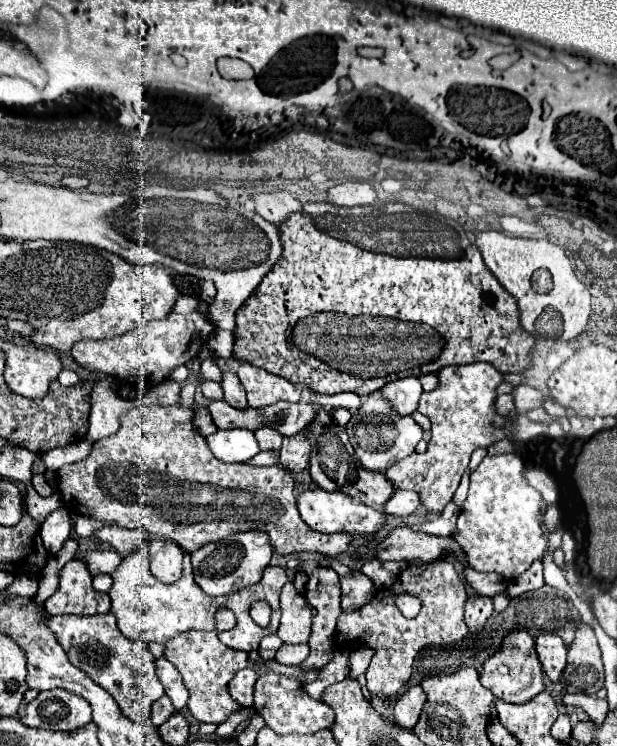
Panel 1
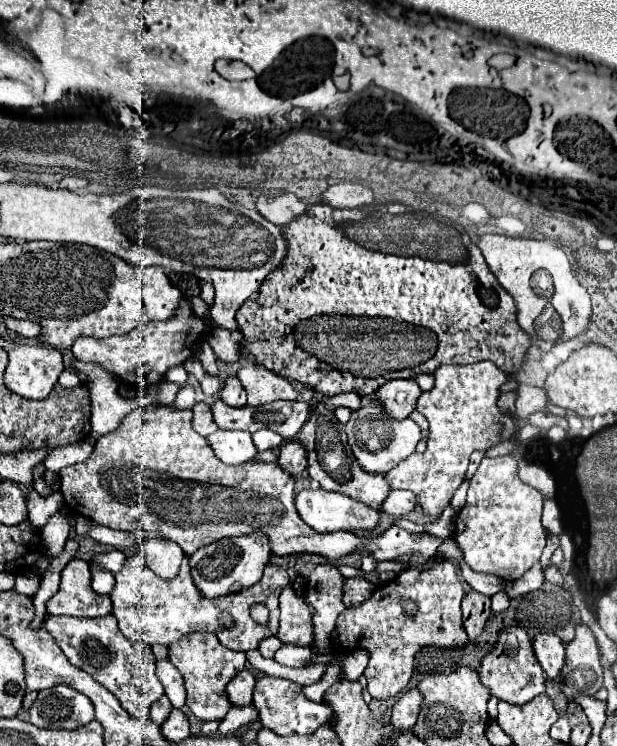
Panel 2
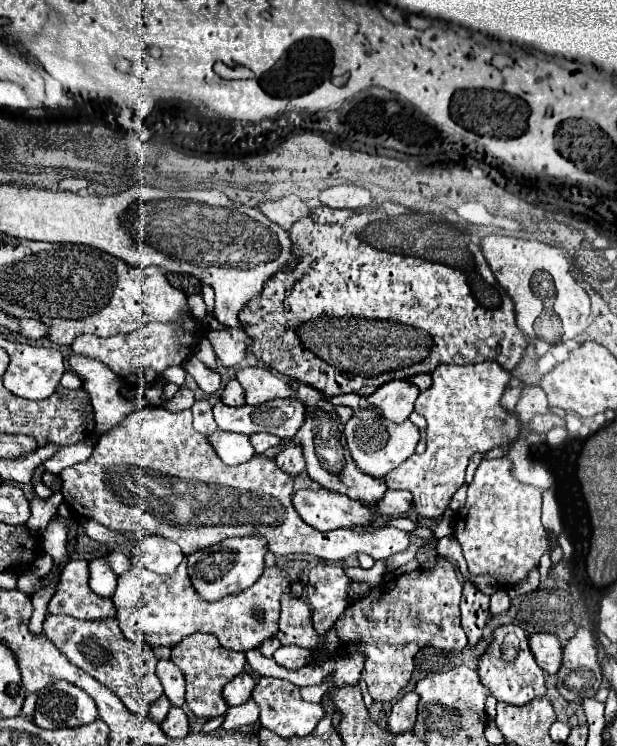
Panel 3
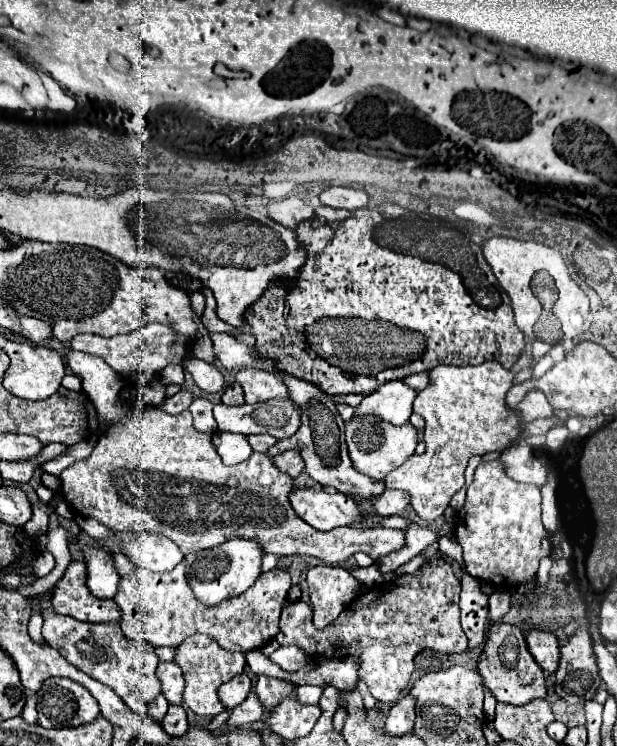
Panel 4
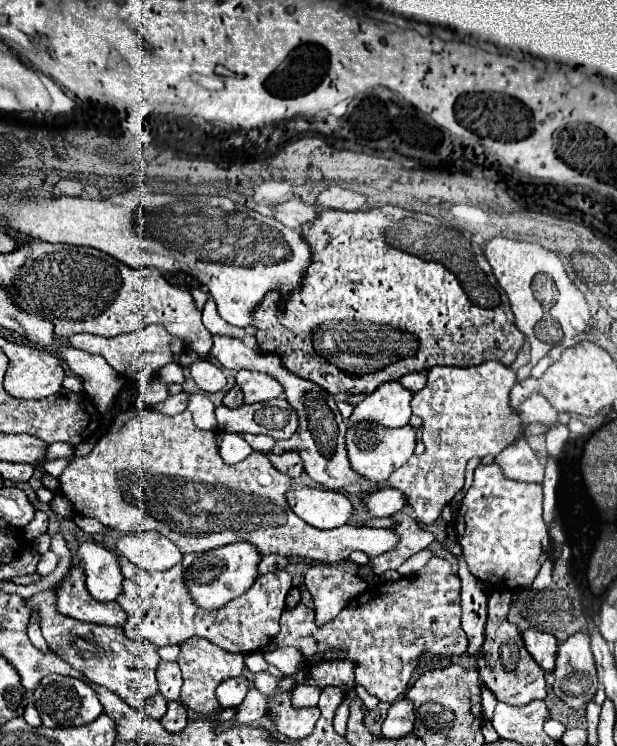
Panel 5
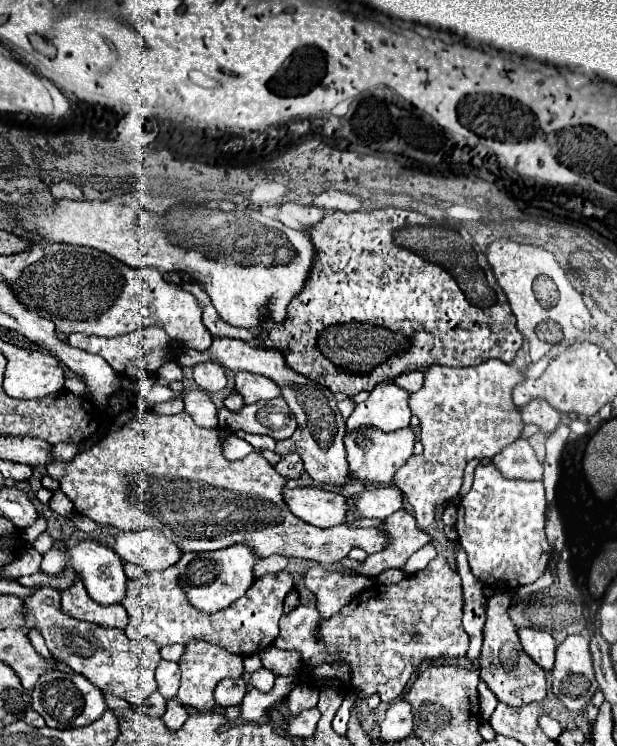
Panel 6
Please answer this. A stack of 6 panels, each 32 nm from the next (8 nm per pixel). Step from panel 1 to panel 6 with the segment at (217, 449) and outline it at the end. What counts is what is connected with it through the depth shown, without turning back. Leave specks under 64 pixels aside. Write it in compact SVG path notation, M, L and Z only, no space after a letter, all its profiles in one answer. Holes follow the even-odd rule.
M228 434L226 440L222 440L222 450L224 450L226 460L240 460L240 458L248 456L254 448L246 440L242 440L240 436Z

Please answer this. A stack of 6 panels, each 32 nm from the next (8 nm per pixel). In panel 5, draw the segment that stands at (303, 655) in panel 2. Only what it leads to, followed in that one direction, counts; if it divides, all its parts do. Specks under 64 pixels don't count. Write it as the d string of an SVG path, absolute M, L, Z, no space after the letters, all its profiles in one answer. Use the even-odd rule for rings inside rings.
M276 648L272 652L264 652L264 658L278 666L286 676L292 676L296 674L300 668L304 668L304 658L300 656L298 648Z

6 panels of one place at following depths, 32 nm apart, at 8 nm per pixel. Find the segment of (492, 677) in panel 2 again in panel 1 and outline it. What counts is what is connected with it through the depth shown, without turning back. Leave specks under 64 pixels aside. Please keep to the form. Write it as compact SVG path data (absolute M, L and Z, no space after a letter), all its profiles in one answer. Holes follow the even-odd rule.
M514 630L502 640L502 648L484 662L484 668L480 672L480 682L484 688L488 688L496 698L512 704L524 704L530 702L536 694L544 692L542 682L542 664L536 652L534 638L524 630Z

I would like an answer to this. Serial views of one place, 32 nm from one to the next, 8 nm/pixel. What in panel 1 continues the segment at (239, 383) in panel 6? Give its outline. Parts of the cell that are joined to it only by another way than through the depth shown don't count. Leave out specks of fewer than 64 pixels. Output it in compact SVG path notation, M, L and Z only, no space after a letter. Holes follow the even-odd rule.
M242 364L238 368L238 378L248 394L250 408L264 408L276 404L280 400L286 402L300 402L302 390L288 380L266 372L264 368L256 368L250 364Z

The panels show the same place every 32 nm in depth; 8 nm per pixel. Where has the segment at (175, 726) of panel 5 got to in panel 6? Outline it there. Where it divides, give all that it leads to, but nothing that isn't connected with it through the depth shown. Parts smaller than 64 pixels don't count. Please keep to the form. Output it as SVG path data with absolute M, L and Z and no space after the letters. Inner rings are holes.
M178 698L168 700L168 704L166 704L166 714L162 716L164 726L166 726L166 728L170 728L170 730L178 730L178 728L182 728L182 726L184 726L186 718L188 718L186 706L184 706L184 704L180 704L180 700L178 700Z

